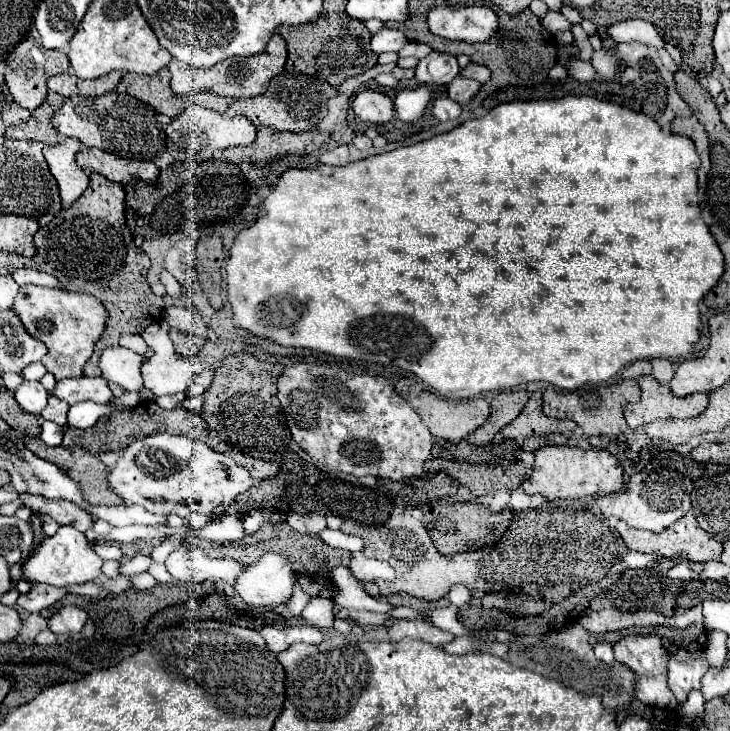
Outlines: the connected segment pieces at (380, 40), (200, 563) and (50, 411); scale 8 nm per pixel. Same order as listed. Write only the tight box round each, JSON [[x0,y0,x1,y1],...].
[[371,29,407,53],[195,549,245,587],[41,401,69,427]]

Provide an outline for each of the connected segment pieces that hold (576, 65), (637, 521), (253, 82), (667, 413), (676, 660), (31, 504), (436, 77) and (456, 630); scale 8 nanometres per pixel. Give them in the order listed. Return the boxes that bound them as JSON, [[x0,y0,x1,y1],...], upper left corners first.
[[569,61,595,83],[597,473,691,531],[167,35,287,99],[625,375,709,429],[667,649,709,703],[19,493,93,531],[415,51,459,85],[425,605,469,636]]

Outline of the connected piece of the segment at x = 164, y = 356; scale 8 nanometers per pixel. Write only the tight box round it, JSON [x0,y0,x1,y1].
[141,321,191,399]

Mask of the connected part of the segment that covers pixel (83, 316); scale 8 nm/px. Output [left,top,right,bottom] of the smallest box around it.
[15,285,107,379]

